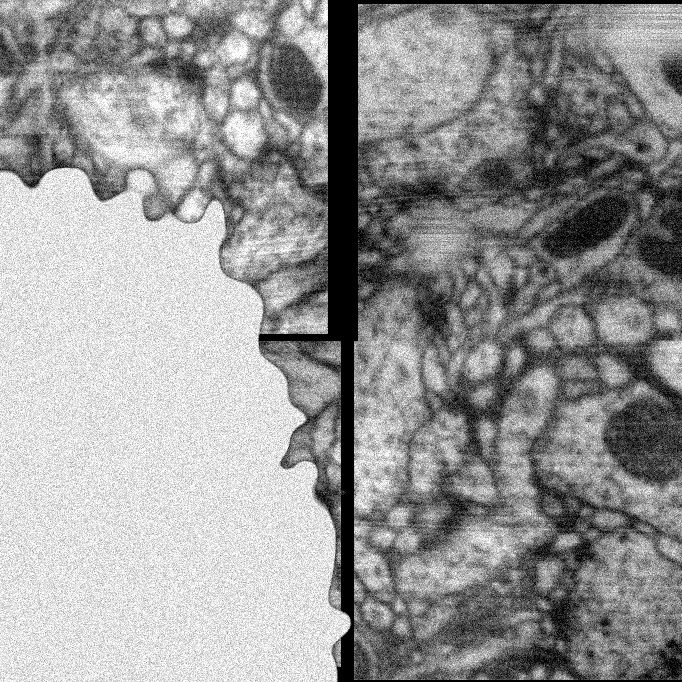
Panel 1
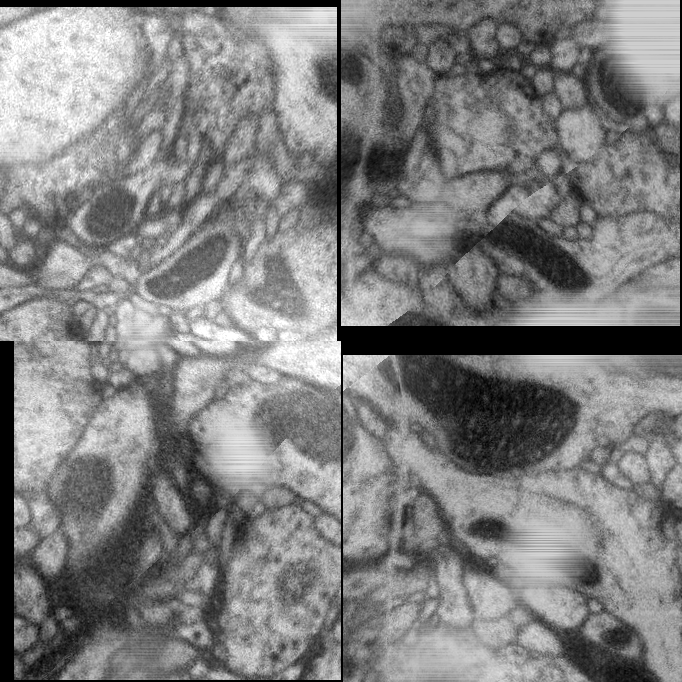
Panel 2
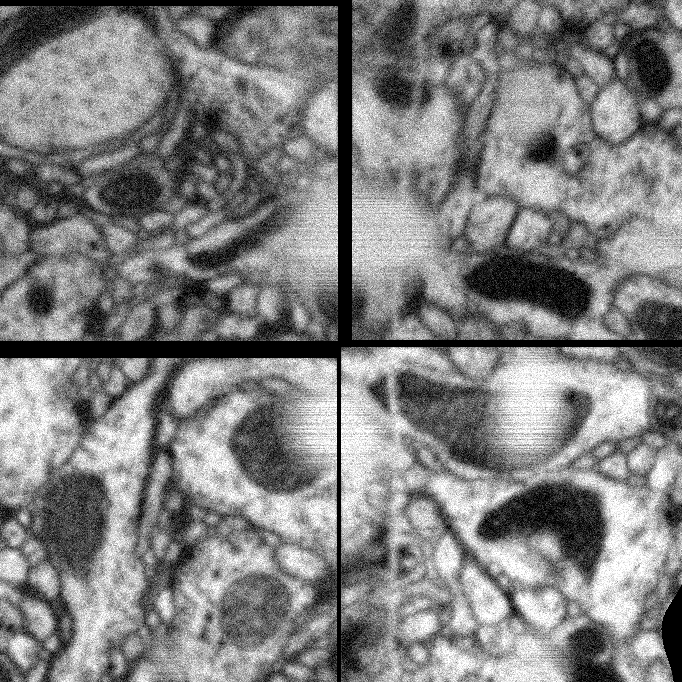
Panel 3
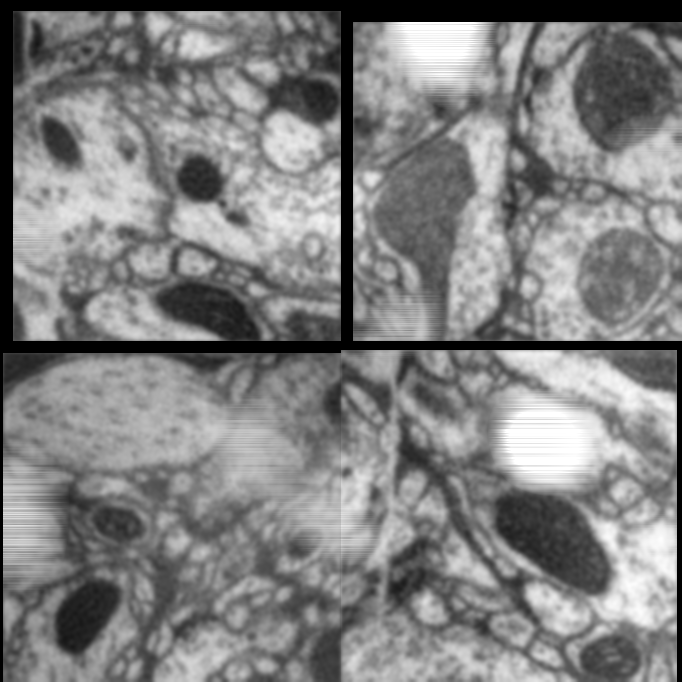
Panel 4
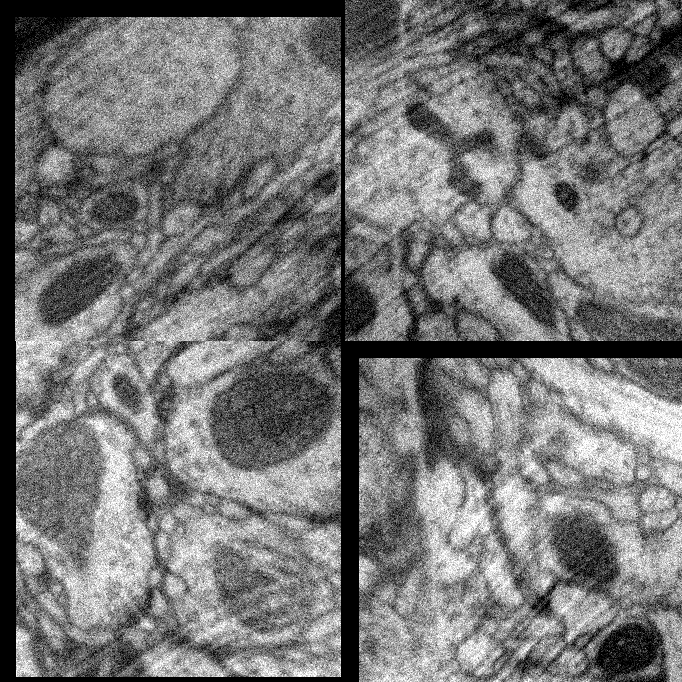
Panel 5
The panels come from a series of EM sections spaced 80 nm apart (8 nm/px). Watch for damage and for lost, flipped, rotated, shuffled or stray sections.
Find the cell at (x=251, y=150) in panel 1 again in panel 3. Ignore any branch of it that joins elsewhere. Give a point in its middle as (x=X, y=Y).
(x=616, y=113)

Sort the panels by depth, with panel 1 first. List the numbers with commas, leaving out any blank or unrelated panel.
1, 2, 3, 4, 5

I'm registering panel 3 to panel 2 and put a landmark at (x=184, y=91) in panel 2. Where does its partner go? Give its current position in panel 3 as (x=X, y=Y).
(x=195, y=110)

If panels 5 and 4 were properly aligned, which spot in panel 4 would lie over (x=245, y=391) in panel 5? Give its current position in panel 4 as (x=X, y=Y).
(x=599, y=60)

